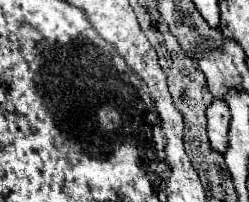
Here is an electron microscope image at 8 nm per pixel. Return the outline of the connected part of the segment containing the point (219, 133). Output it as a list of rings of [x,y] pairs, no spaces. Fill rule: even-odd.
[[[213,101],[213,105],[207,109],[207,133],[209,143],[217,153],[225,153],[225,147],[229,145],[229,107],[225,101]]]

